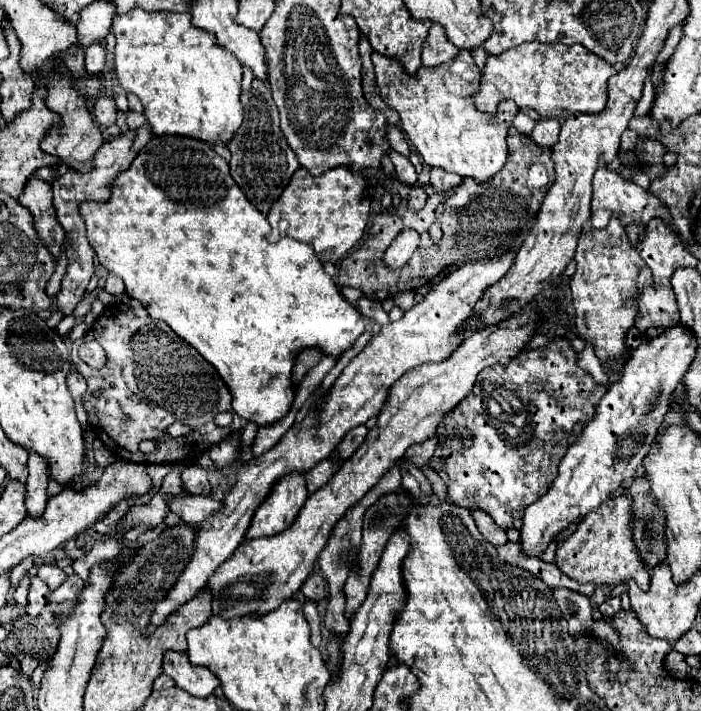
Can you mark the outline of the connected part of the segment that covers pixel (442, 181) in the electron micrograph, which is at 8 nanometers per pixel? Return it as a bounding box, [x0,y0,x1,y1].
[430,169,462,193]

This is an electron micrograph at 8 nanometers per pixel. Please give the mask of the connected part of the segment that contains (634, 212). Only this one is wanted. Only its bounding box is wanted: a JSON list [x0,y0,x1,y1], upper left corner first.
[590,165,674,229]

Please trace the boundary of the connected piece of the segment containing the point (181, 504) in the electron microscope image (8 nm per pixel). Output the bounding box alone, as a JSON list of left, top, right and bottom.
[168,497,222,527]

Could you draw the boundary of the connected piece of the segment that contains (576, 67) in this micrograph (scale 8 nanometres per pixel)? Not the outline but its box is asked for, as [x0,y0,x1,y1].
[474,43,616,119]

